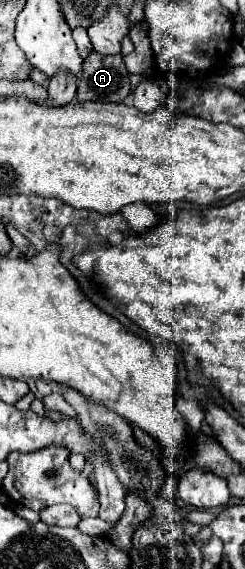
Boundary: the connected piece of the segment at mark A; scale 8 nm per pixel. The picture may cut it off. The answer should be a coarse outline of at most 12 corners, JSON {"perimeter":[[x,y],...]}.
{"perimeter":[[122,55],[82,61],[78,101],[120,103],[130,95]]}

